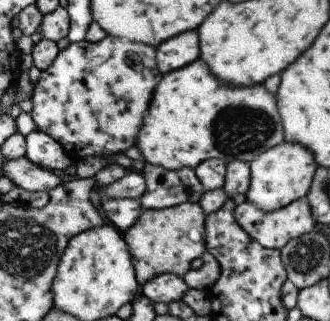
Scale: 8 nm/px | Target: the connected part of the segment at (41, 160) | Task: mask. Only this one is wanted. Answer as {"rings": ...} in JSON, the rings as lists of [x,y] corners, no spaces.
{"rings":[[[42,130],[26,136],[27,157],[38,166],[67,176],[74,166],[73,160],[67,155],[62,145],[55,141],[51,134]]]}

